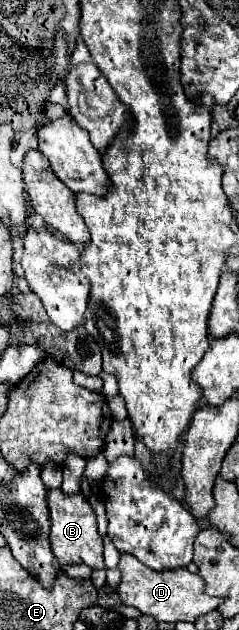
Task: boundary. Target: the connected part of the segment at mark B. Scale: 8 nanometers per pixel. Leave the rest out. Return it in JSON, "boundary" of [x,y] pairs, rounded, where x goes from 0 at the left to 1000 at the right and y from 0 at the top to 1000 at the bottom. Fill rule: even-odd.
{"boundary":[[[209,778],[201,803],[209,803],[209,822],[218,822],[209,863],[243,892],[251,895],[360,895],[385,905],[444,905],[427,851],[410,848],[410,838],[402,838],[402,816],[360,797],[360,790],[343,784],[285,787],[259,778]]]}

